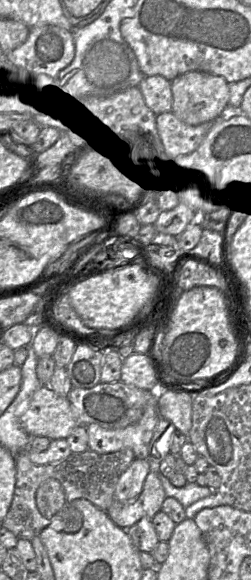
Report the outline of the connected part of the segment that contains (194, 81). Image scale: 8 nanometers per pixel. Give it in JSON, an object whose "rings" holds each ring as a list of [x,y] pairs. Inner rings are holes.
{"rings":[[[189,71],[172,83],[173,110],[189,125],[200,125],[220,117],[229,105],[229,83],[222,76]]]}

